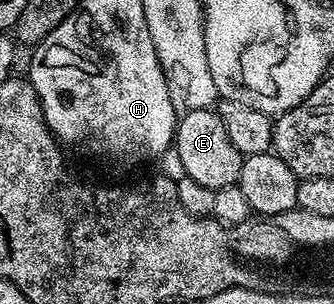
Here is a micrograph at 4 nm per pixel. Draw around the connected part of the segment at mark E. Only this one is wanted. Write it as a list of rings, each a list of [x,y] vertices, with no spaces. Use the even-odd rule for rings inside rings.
[[[214,108],[189,109],[178,118],[173,153],[181,159],[186,177],[201,183],[201,187],[224,189],[236,184],[241,175],[244,156],[233,147],[233,139],[229,139],[229,131],[225,131],[225,123]]]

